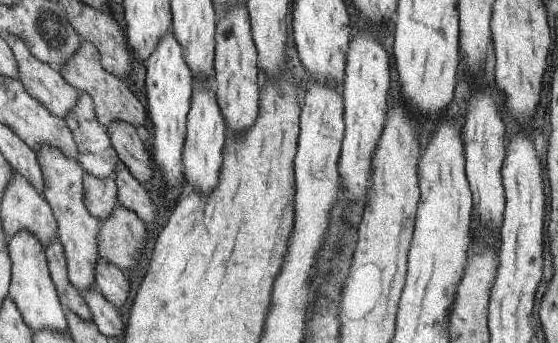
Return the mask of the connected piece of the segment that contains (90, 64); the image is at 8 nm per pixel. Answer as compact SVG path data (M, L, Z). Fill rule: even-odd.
M83 39L80 41L81 47L75 55L68 60L66 65L58 69L64 81L74 87L78 93L85 92L90 95L92 101L95 102L96 118L103 125L108 125L112 121L122 121L132 125L133 128L144 125L146 113L144 113L144 107L138 103L138 99L126 89L126 85L120 79L116 79L100 67L100 55L96 52L95 46Z

